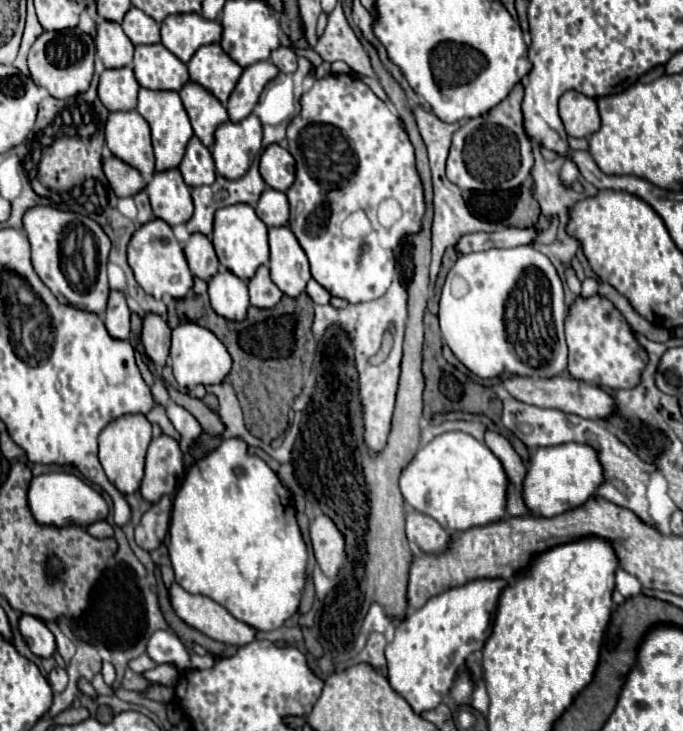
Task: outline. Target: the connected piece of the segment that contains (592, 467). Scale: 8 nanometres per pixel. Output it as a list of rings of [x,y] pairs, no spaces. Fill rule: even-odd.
[[[570,442],[552,448],[538,448],[538,452],[532,456],[532,466],[524,480],[524,502],[532,514],[552,518],[572,508],[584,506],[602,484],[604,466],[592,446]]]

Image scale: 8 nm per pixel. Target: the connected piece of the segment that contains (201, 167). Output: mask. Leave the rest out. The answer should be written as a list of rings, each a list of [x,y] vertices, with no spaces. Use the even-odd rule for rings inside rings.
[[[196,136],[190,138],[190,142],[186,146],[186,154],[178,168],[188,186],[204,186],[204,184],[214,182],[214,178],[216,178],[214,158],[212,158],[210,150]]]

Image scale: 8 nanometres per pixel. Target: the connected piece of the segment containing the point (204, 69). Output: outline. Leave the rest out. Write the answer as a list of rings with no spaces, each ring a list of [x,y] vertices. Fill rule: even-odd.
[[[208,44],[202,46],[192,60],[188,62],[190,80],[202,84],[206,90],[210,90],[222,104],[228,102],[240,74],[242,66],[236,64],[220,44]]]

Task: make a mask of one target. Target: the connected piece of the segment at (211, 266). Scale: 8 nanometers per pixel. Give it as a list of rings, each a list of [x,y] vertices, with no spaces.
[[[200,232],[190,234],[190,238],[184,246],[184,254],[186,254],[188,266],[194,276],[198,276],[202,280],[210,280],[216,274],[218,258],[216,258],[214,246],[208,236],[204,236]]]

